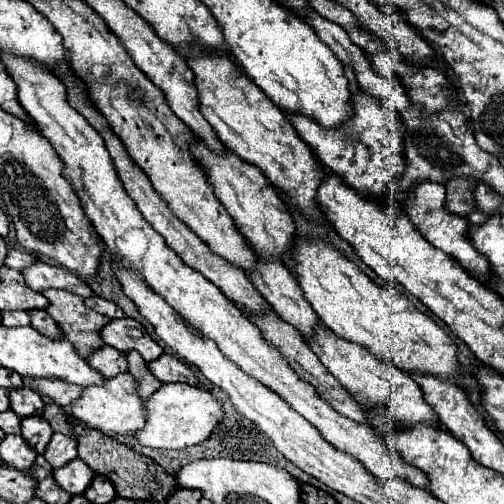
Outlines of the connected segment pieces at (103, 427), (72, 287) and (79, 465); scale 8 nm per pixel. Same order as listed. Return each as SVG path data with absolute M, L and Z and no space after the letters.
M128 372L104 380L102 386L84 388L82 398L78 398L78 402L72 402L68 410L80 424L92 430L100 430L102 434L128 434L144 426L142 400L136 394L136 380Z
M36 260L32 266L22 270L22 276L24 276L26 284L36 292L42 292L46 288L62 288L62 290L68 290L82 298L88 298L94 294L88 288L88 284L82 278L78 278L74 272L70 272L62 266L52 266L52 264L40 262L40 260Z
M80 458L54 470L54 480L58 482L58 486L72 496L84 494L84 490L92 482L92 478L94 478L94 472Z

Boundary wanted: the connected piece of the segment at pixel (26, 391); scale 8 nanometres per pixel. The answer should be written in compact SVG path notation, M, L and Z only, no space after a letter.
M16 388L16 390L10 390L8 398L10 398L10 410L16 412L20 418L26 418L26 416L40 416L42 410L44 410L42 398L40 398L34 390L30 390L30 388Z

